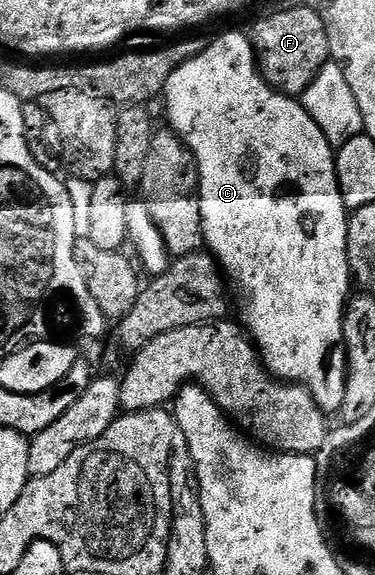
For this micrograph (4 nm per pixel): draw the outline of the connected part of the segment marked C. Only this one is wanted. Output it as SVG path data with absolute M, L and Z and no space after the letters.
M228 31L225 35L220 35L212 44L205 46L193 59L187 59L185 63L180 64L170 73L168 83L164 86L162 92L162 100L164 99L164 107L168 110L168 123L167 126L179 136L181 142L185 144L192 151L193 158L196 159L196 174L198 176L198 198L200 200L200 231L204 234L203 246L210 252L212 258L218 264L221 272L226 276L227 282L236 286L236 291L240 294L240 316L238 316L239 322L242 324L245 332L250 336L253 343L256 344L256 349L260 353L260 358L264 360L264 366L281 381L287 381L294 383L307 389L309 394L312 395L317 406L321 411L325 413L339 412L342 401L346 397L346 352L342 346L344 342L344 313L346 310L346 304L349 302L350 294L348 295L348 286L353 286L354 280L351 271L348 269L348 221L350 218L350 212L347 207L344 206L342 201L342 193L340 192L340 186L336 180L336 157L334 154L334 148L326 141L326 137L322 133L322 129L318 129L318 125L310 117L310 113L306 113L303 102L299 98L283 95L281 91L275 91L269 83L264 79L260 73L258 66L258 56L255 51L252 50L252 41L247 34L244 35L240 31Z

